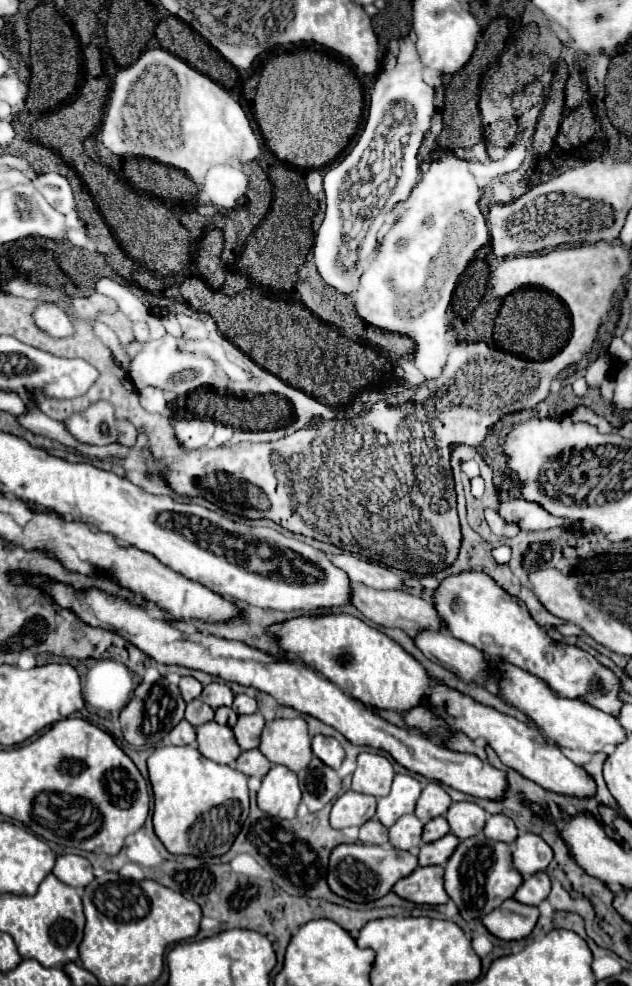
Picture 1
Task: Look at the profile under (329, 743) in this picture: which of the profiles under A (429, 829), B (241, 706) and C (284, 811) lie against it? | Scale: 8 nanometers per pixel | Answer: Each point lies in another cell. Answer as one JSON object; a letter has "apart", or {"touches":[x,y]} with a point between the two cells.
{"A":"apart","B":"apart","C":"apart"}

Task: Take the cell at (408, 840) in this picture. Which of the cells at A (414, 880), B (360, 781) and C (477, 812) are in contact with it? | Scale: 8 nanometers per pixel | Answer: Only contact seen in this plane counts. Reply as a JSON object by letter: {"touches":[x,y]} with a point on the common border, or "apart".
{"A":"apart","B":"apart","C":"apart"}

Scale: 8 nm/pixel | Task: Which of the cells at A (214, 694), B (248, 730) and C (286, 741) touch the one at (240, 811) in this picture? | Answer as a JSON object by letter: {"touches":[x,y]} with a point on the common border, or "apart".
{"A":"apart","B":"apart","C":"apart"}

